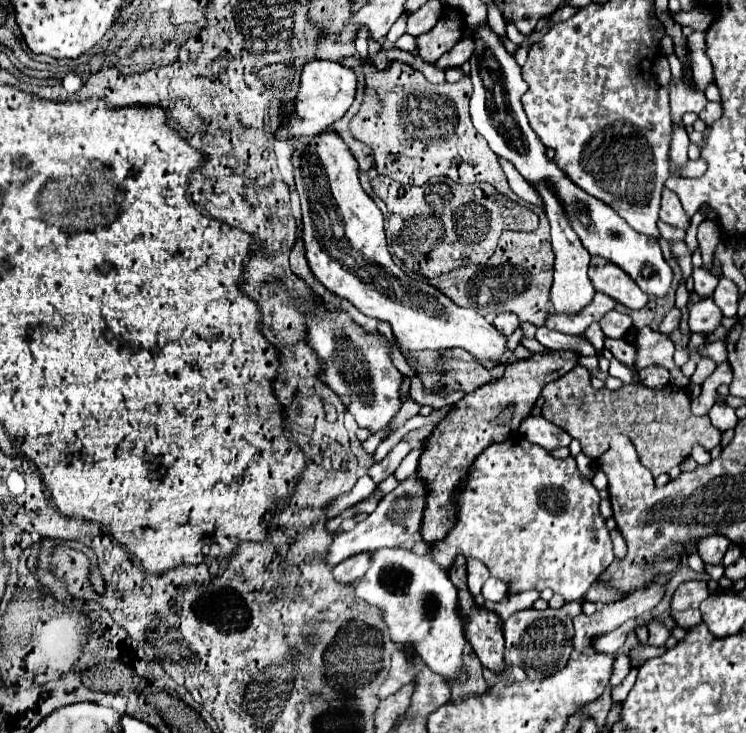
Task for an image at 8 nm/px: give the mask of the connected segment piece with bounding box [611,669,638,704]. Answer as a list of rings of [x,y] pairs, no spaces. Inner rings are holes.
[[[632,669],[624,681],[617,687],[613,687],[611,690],[612,696],[612,704],[622,703],[625,701],[628,693],[632,689],[637,676],[638,671],[636,669]]]

